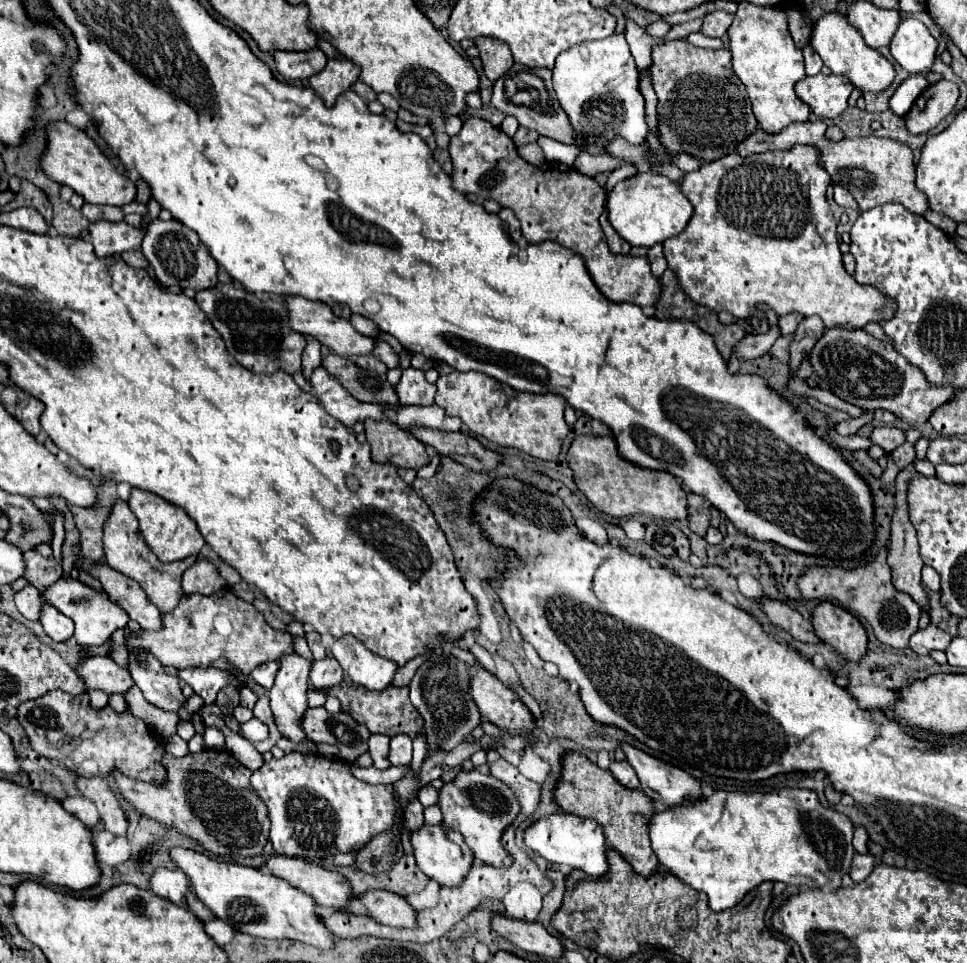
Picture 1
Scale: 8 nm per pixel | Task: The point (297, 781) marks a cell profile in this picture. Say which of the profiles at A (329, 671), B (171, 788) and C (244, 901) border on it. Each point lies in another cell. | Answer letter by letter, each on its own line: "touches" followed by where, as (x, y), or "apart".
A: apart
B: touches (262, 802)
C: apart

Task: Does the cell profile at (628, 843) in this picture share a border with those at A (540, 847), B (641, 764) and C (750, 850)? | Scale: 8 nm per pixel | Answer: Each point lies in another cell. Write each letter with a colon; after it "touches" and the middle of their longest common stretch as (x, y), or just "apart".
A: touches (591, 819)
B: touches (648, 798)
C: touches (650, 841)

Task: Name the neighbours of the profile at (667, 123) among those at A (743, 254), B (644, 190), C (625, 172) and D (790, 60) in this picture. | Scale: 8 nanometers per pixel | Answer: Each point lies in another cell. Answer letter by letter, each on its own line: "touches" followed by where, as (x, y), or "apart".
A: touches (719, 158)
B: apart
C: apart
D: touches (744, 86)

